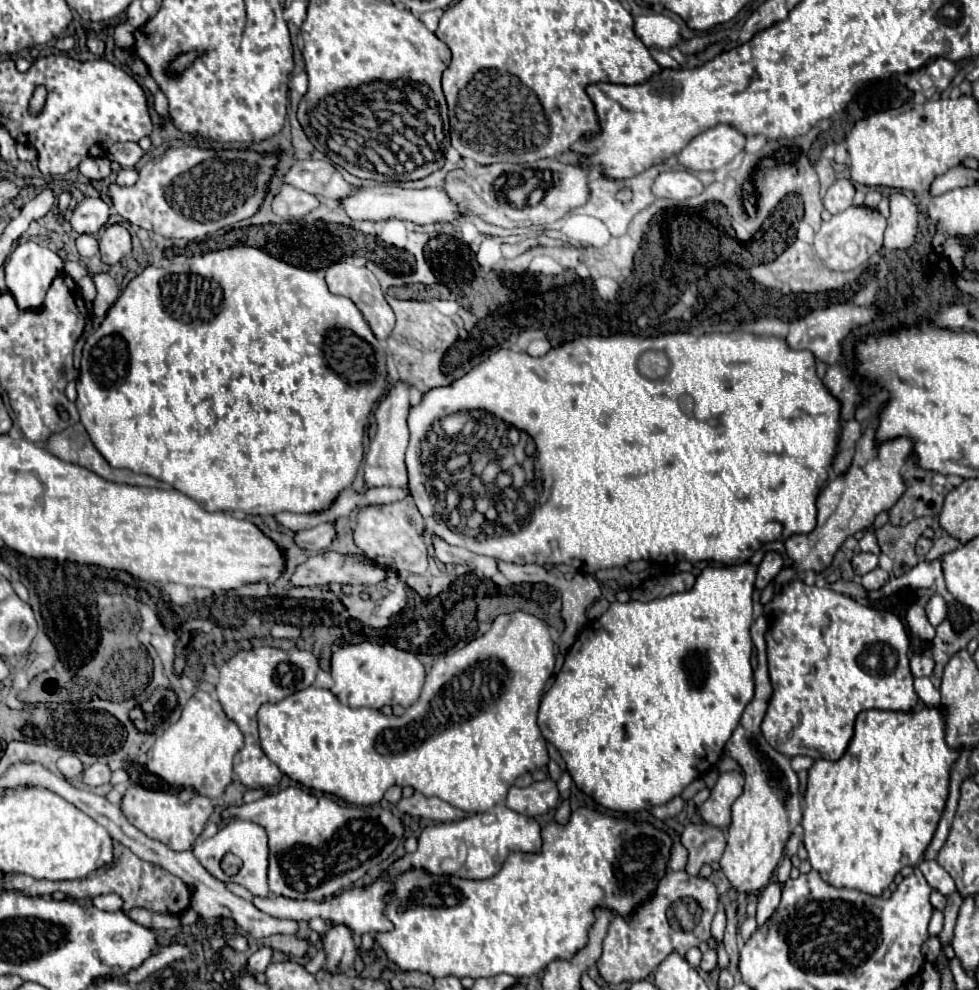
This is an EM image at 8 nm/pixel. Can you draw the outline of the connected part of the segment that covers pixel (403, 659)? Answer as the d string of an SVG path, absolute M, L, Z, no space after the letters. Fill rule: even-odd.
M369 641L339 647L331 657L330 672L335 681L331 693L343 705L353 709L355 707L381 709L383 705L409 707L419 699L425 681L425 669L413 653L401 651L393 645L377 645Z

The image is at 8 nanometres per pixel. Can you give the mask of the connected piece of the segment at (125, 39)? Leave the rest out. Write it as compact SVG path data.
M123 23L123 25L117 25L115 27L115 45L117 47L129 47L133 45L133 27L129 23Z

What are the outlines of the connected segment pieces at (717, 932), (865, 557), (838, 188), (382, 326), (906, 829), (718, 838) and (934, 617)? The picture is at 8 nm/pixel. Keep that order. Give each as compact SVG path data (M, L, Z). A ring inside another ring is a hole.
M719 907L715 919L713 919L713 927L711 927L711 935L713 939L719 943L723 939L723 931L725 931L725 911Z
M855 553L851 557L851 567L857 575L865 575L877 567L877 555L873 553Z
M841 177L837 179L825 193L823 197L823 203L825 203L825 209L829 213L841 213L845 211L847 207L853 205L853 195L855 195L855 187L849 179Z
M339 261L339 263L333 263L327 267L325 281L327 281L327 287L331 293L349 297L357 305L357 309L361 311L361 315L365 317L365 321L369 323L369 327L377 339L389 337L389 333L395 327L395 315L393 315L393 309L389 307L389 303L385 301L385 295L379 287L379 281L375 279L375 275L367 267L357 267L349 261Z
M919 705L911 711L879 711L879 709L861 711L855 719L853 739L849 741L849 747L843 753L843 757L837 761L817 759L813 763L813 767L809 769L809 781L807 781L807 791L805 791L805 813L803 813L801 825L805 829L803 843L807 847L809 861L811 861L813 869L819 871L819 875L827 883L833 883L835 887L853 887L853 889L865 891L869 895L881 895L881 891L891 885L891 881L895 879L895 875L903 867L919 863L927 845L931 843L933 833L937 829L937 823L939 823L943 809L945 809L945 801L947 801L947 793L949 793L949 773L951 773L951 767L957 761L957 757L959 757L959 749L949 747L945 741L945 709L943 707Z
M689 823L681 833L681 843L689 851L687 873L697 877L705 863L721 859L725 851L725 829L709 823Z
M935 593L935 595L929 599L925 611L927 611L929 623L935 627L935 625L939 625L939 623L947 617L947 603L945 603L945 599L943 599L939 593Z

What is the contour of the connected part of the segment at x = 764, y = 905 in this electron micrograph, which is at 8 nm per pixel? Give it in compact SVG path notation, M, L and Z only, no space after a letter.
M769 883L761 893L759 893L759 899L757 899L757 923L759 925L765 925L765 921L775 913L777 905L781 901L781 889L779 889L779 883Z

